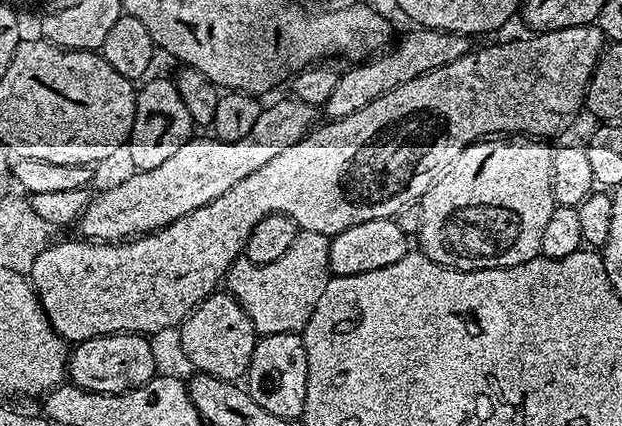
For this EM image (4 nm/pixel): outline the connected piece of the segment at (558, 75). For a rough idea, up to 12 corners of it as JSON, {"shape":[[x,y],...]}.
{"shape":[[599,24],[473,48],[127,241],[49,244],[69,343],[175,330],[270,213],[395,218],[475,141],[549,139]]}

